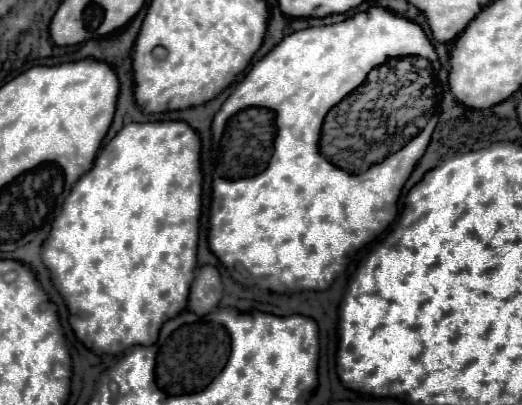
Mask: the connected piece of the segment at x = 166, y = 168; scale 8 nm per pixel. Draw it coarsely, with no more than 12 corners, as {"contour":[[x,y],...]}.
{"contour":[[124,125],[42,261],[96,353],[188,305],[200,135]]}

